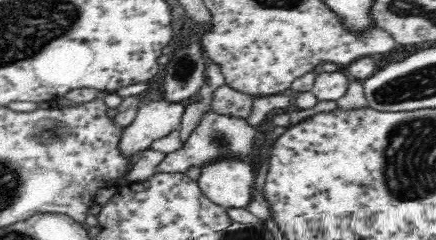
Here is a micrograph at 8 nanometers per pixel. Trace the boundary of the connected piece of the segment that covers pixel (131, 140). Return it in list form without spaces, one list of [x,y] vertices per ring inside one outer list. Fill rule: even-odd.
[[[162,98],[141,104],[133,123],[123,128],[119,151],[133,162],[153,141],[179,130],[185,107],[184,103],[171,104]]]

